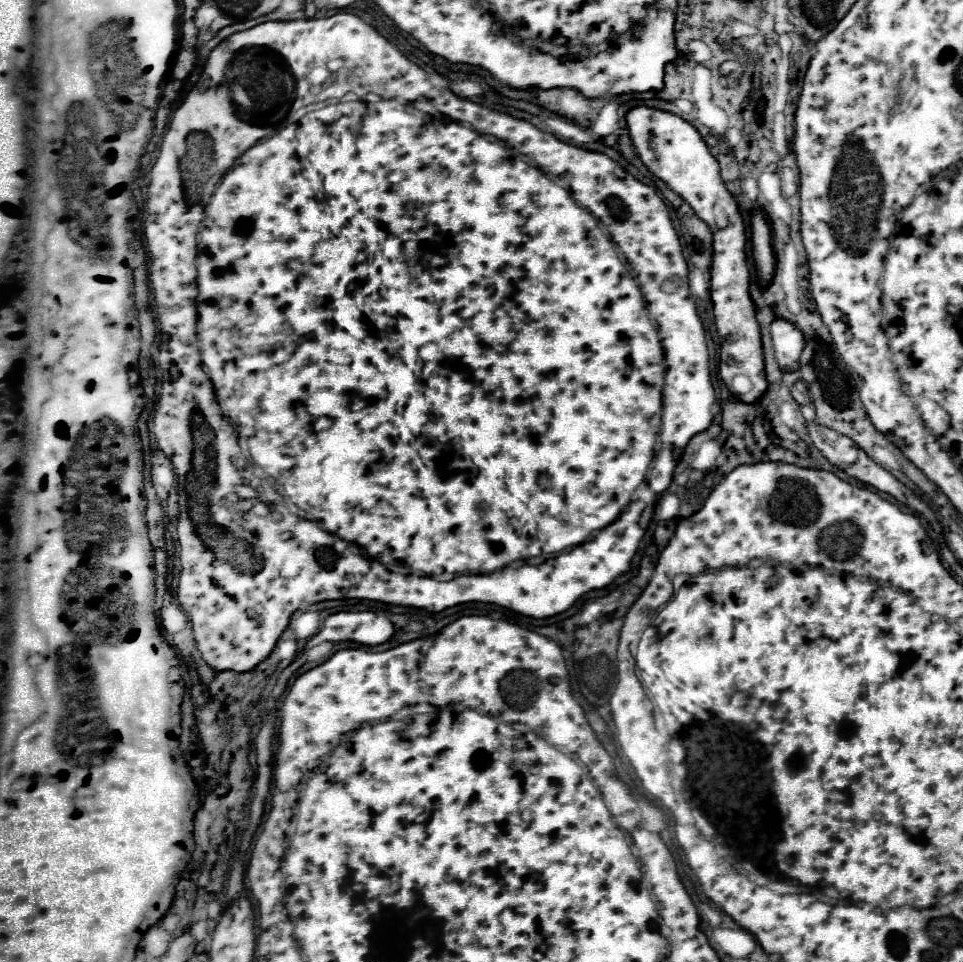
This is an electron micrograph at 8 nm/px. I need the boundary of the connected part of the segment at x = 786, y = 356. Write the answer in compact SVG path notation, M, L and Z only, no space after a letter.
M773 320L771 337L775 346L775 358L783 370L799 370L799 356L803 352L803 332L789 320Z

